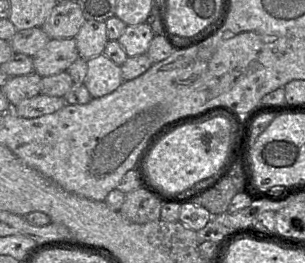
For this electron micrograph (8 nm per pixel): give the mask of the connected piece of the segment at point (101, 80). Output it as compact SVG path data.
M105 54L86 61L87 74L84 85L92 98L99 98L116 90L123 82L121 65L114 63Z

